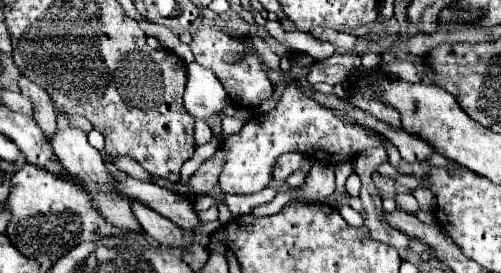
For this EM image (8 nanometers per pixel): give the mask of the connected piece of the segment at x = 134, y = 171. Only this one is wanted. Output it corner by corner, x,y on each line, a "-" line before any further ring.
117,158
117,160
113,160
113,164
119,168
119,170
123,170
123,172
127,172
131,178
139,178
139,180
151,180
151,174
145,170
145,168
141,168
133,158

